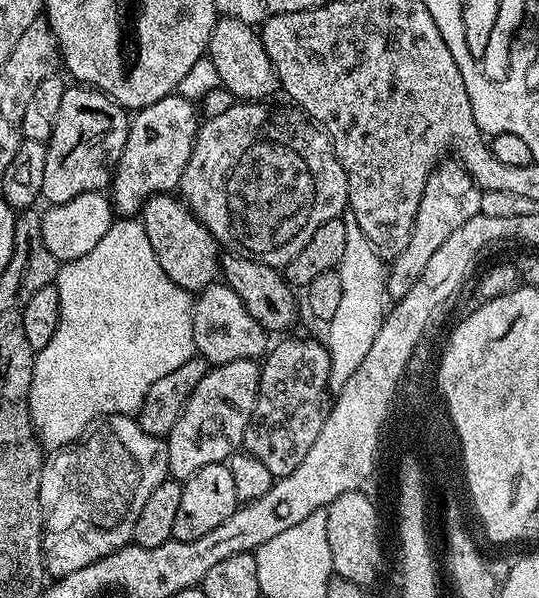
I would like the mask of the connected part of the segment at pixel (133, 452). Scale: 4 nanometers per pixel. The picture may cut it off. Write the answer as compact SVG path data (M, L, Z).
M108 414L104 418L97 418L95 422L90 422L76 440L72 440L66 446L61 446L59 450L53 451L45 459L42 468L42 479L40 480L40 504L42 505L42 560L46 564L47 575L55 579L62 578L68 572L80 572L80 568L88 568L96 560L116 552L121 546L131 545L136 528L136 519L140 517L140 512L144 508L144 500L152 496L154 489L164 481L167 481L170 469L168 468L168 448L163 439L156 436L148 436L140 428L140 424L128 414Z

